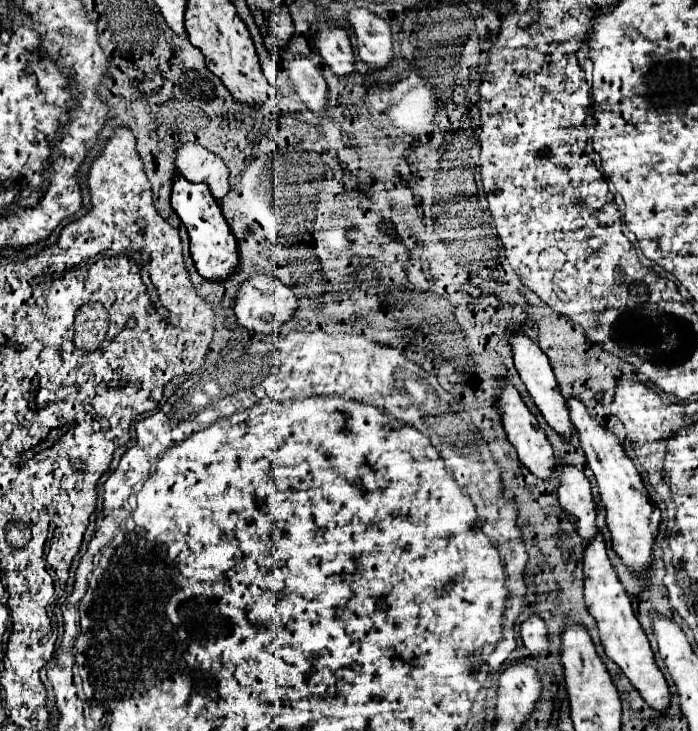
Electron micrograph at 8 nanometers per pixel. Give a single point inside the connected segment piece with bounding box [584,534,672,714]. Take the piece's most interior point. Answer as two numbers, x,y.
624,641

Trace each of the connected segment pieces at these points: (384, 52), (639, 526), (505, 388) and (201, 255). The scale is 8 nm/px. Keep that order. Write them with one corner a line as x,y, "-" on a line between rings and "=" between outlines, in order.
364,8
350,10
348,20
356,34
358,58
366,62
372,70
388,68
394,60
390,26
382,18
=
570,398
568,408
570,408
572,424
576,426
576,432
580,434
580,444
586,452
588,466
596,476
598,490
600,490
602,502
606,506
606,522
612,532
612,548
620,556
624,566
640,578
640,582
642,582
640,588
644,590
648,586
644,580
652,566
652,546
658,536
658,526
662,520
660,510
656,504
654,506
650,504
650,496
644,488
640,472
636,470
632,460
626,456
618,438
594,420
588,414
588,408
580,400
=
504,382
502,388
500,388
500,406
498,406
500,414
502,414
502,422
504,422
504,428
506,428
506,434
508,434
508,440
514,444
514,448
518,450
518,456
520,456
520,462
538,478
542,480
550,480
552,472
556,470
556,458
554,458
554,452
552,452
552,446
544,434
544,430
538,426
536,422
536,416
526,408
526,404
522,402
518,390
=
176,176
174,188
172,188
172,208
176,210
176,214
182,218
184,226
188,228
190,252
192,252
198,274
210,282
228,280
240,268
238,242
230,230
226,218
222,216
220,206
212,198
208,186
206,184
192,184
186,178

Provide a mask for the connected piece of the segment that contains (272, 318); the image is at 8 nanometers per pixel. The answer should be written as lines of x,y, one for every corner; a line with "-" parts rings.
258,274
242,284
234,312
236,312
238,324
242,324
244,328
252,332
260,332
260,334
276,334
280,326
286,324
294,316
296,308
298,308
296,296
280,278
270,276
270,274

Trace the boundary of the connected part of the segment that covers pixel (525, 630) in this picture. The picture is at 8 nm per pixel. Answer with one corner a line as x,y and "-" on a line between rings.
538,616
528,618
528,620
520,626
520,636
522,636
524,646
526,646
532,654
544,652
544,650
548,648
548,630
546,630
546,624
544,624

